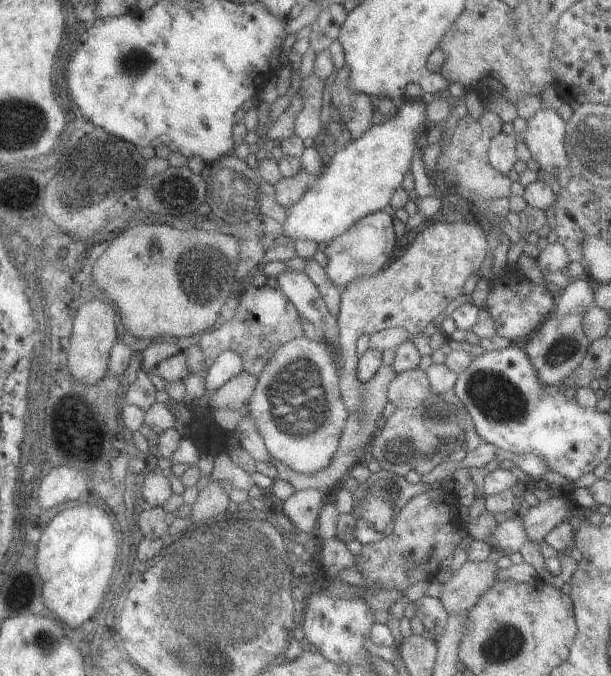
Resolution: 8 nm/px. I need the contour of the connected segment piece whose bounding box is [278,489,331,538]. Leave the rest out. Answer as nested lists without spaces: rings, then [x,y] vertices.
[[[299,489],[278,504],[278,509],[287,516],[295,530],[294,537],[314,531],[319,509],[329,498],[331,495],[327,492]]]

